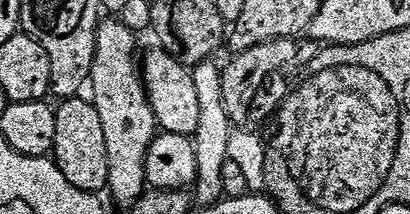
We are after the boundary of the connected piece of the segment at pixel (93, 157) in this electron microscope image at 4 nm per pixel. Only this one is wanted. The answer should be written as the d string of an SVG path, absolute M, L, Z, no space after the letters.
M81 96L68 97L60 104L55 110L55 142L51 153L53 161L59 166L71 186L84 192L102 193L108 189L110 162L99 112L92 101Z

